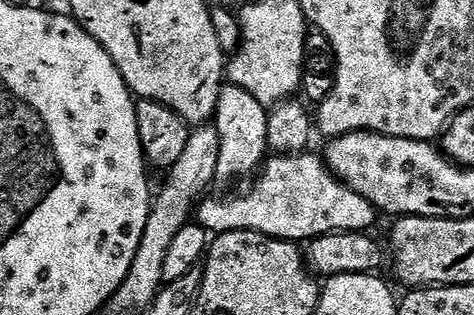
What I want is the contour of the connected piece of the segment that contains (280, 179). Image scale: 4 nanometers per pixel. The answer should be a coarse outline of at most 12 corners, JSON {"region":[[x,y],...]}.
{"region":[[273,154],[200,226],[311,241],[371,232],[376,207],[319,154]]}

